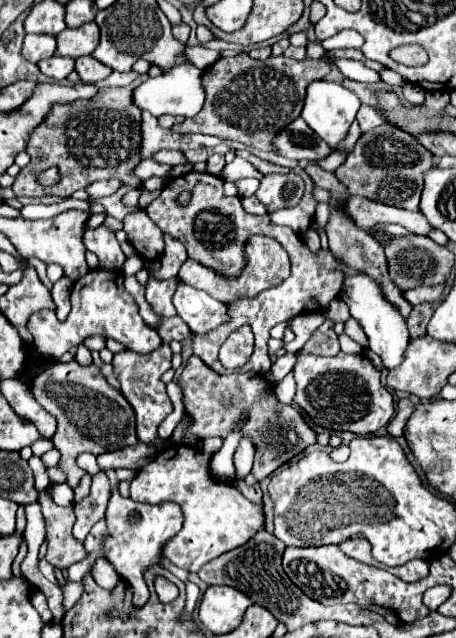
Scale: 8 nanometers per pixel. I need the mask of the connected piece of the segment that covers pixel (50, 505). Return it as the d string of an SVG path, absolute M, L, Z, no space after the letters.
M47 489L41 491L37 503L41 505L41 513L45 519L45 541L47 541L47 553L45 556L55 569L65 569L81 559L87 557L87 551L81 541L77 541L71 533L75 515L73 507L59 507L53 503Z

